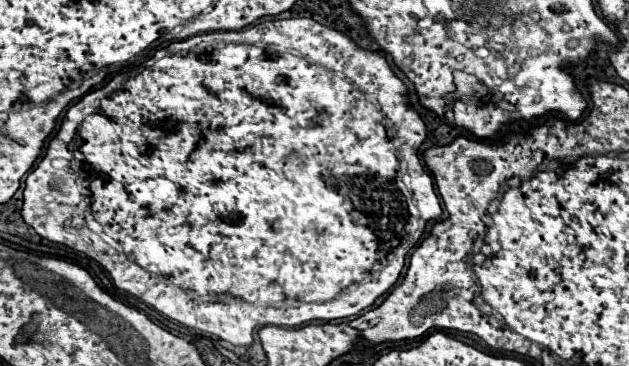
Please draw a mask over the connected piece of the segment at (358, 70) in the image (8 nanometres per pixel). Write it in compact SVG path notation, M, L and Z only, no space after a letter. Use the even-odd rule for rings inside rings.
M311 18L271 20L243 30L215 30L191 36L183 42L171 42L153 58L131 70L115 74L105 86L85 94L80 101L72 105L61 122L59 132L49 140L49 148L43 160L27 176L21 216L25 224L29 224L41 238L55 244L63 244L97 260L111 274L117 288L137 298L143 298L145 304L153 306L163 316L201 334L213 335L237 346L249 346L253 342L253 332L261 326L273 324L295 328L313 320L329 322L357 316L395 284L405 264L405 256L421 240L425 224L435 222L441 216L441 204L433 190L433 180L423 168L419 156L425 136L427 132L419 112L409 106L407 86L395 76L395 72L379 52L371 52L357 46L347 34L327 28ZM69 144L71 150L79 150L79 158L83 158L83 162L79 162L79 174L83 174L86 185L79 181L79 178L75 178L75 170L70 164L73 162L73 154L69 152ZM89 229L94 230L95 234L89 232ZM113 241L119 243L117 250L111 248ZM215 296L225 296L225 300L217 302Z

